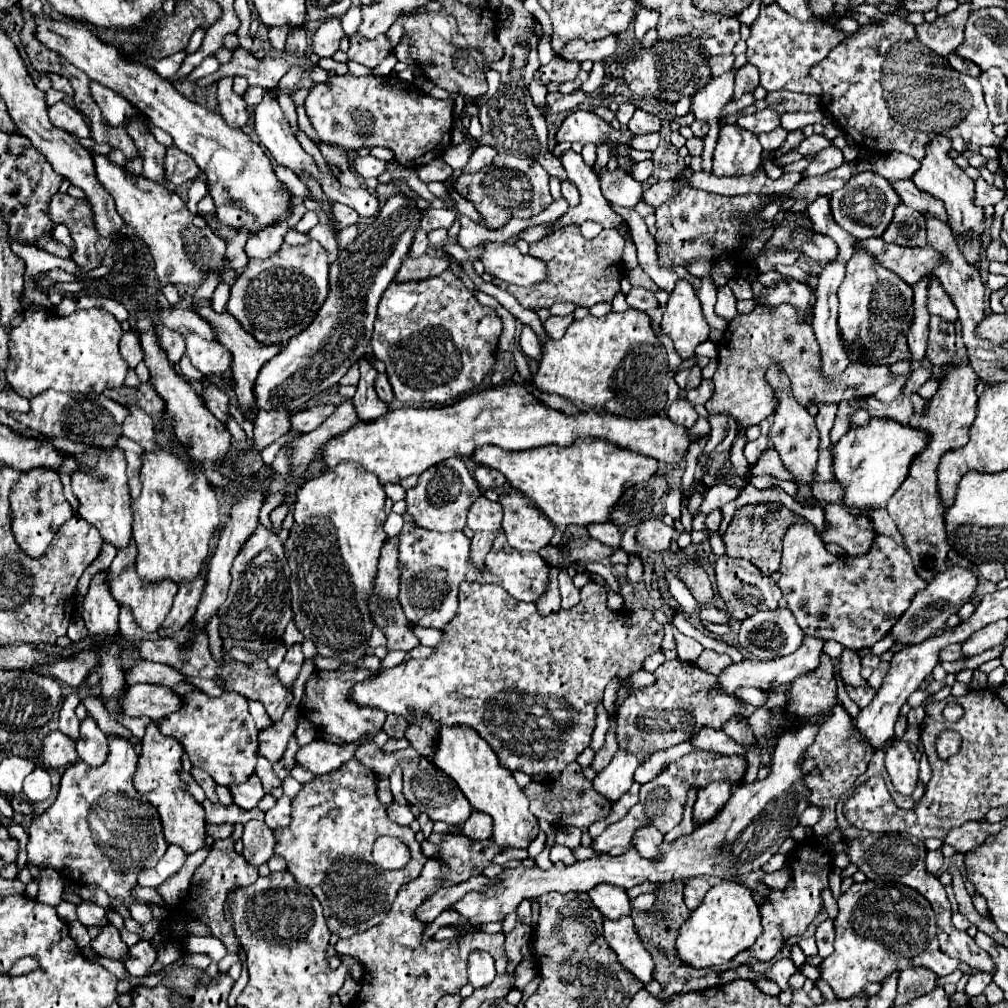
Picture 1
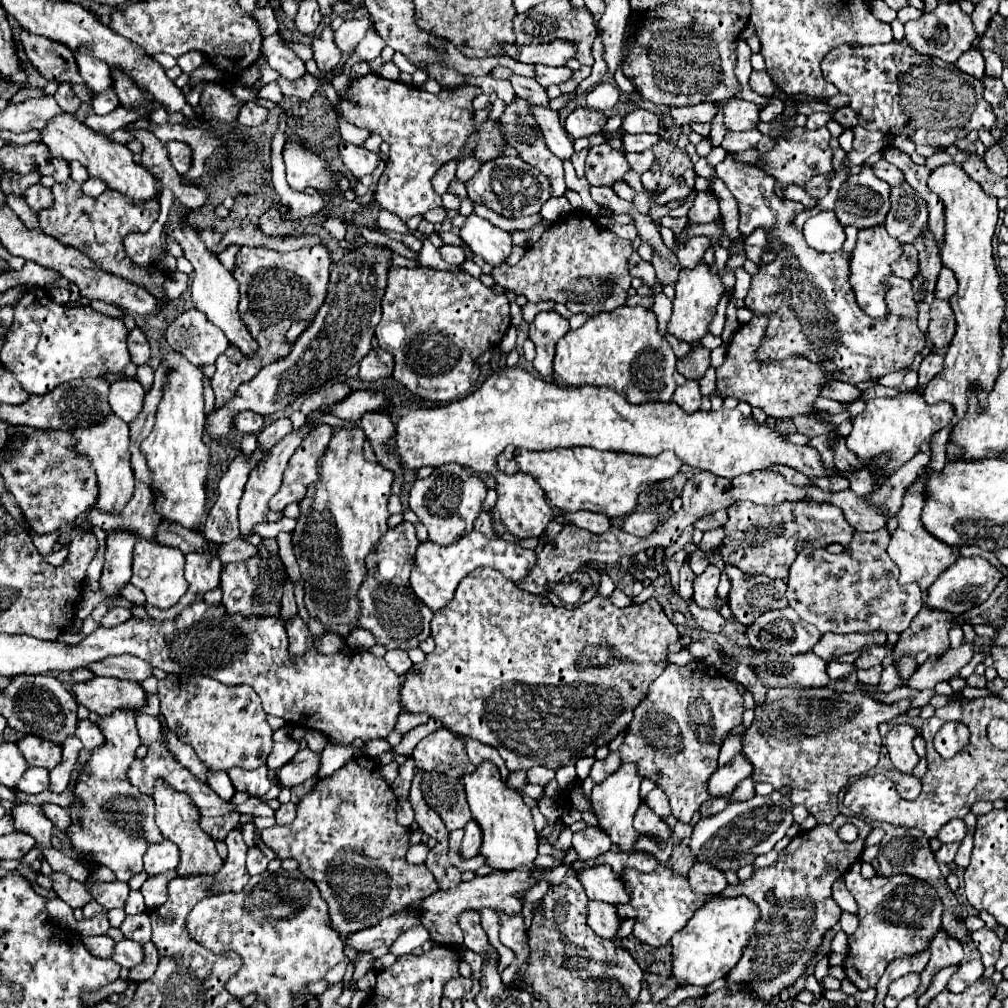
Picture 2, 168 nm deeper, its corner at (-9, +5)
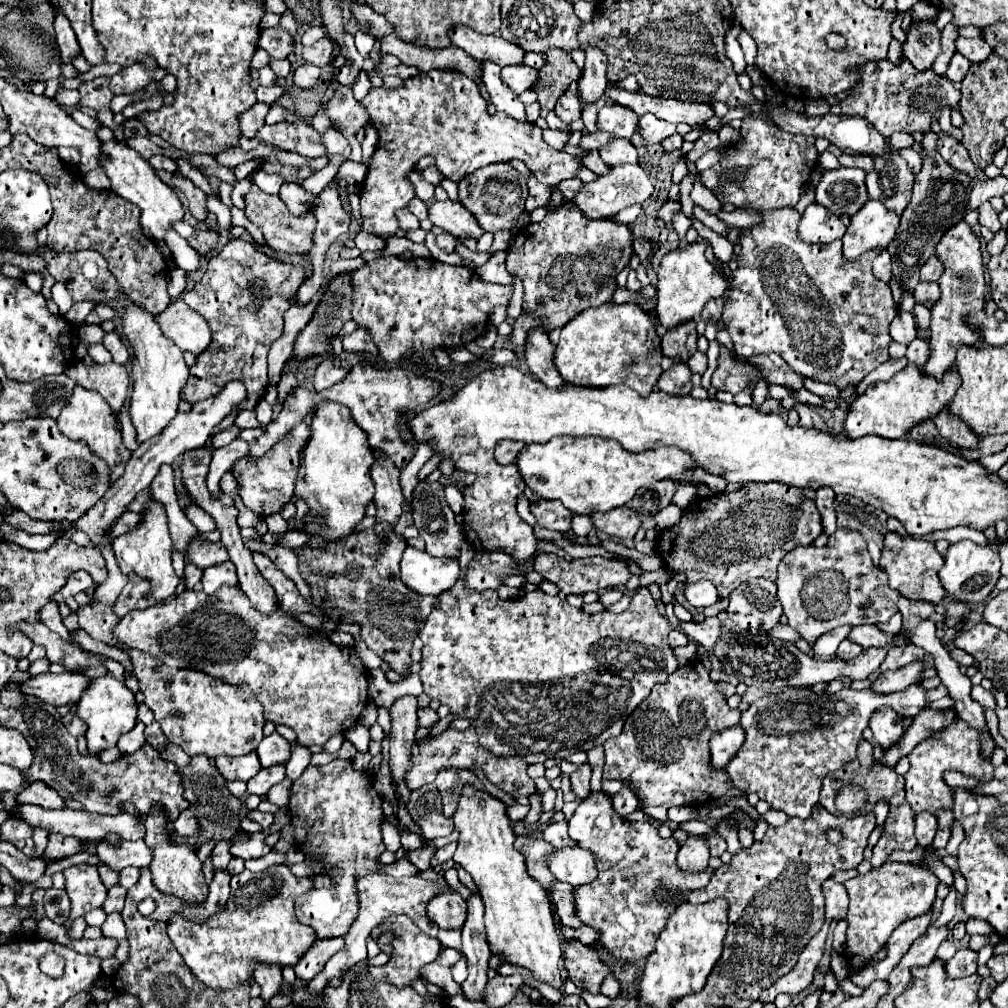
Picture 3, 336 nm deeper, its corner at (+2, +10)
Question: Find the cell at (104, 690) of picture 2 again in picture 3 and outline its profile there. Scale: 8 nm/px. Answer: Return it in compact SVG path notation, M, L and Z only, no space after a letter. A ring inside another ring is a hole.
M44 673L38 677L32 677L30 681L24 681L24 693L32 693L36 697L40 697L42 701L48 701L50 705L56 707L72 707L80 701L80 697L84 695L84 691L90 685L90 677L86 677L84 673Z

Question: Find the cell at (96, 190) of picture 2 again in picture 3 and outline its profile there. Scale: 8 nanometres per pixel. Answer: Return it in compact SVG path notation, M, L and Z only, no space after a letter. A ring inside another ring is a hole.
M102 169L88 171L88 173L84 175L84 183L86 183L90 189L110 189L110 179L108 179L108 175L106 175Z

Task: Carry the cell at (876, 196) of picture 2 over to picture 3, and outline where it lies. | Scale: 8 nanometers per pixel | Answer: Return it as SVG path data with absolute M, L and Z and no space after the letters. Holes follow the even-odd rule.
M834 169L824 171L820 183L816 185L816 203L832 211L834 215L852 217L868 201L868 191L864 183L866 173L862 169Z

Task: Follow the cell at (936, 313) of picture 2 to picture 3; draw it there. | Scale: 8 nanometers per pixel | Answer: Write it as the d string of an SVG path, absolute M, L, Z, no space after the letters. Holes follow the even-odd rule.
M920 283L914 291L914 297L916 297L916 303L922 303L931 309L940 297L940 287L938 287L938 283Z

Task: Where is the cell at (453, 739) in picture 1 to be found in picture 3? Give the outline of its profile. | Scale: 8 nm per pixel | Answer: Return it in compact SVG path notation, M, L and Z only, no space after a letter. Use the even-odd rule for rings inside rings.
M464 785L454 825L460 831L454 861L460 863L474 879L486 905L486 935L492 953L504 955L506 963L528 967L534 977L562 991L560 979L560 945L552 919L552 907L546 891L526 871L524 855L514 847L516 835L506 815L506 805L486 791Z

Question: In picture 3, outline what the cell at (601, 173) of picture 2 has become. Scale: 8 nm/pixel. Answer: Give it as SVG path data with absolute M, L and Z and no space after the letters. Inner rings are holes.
M434 69L410 77L408 85L400 89L372 87L360 105L368 111L370 123L380 135L368 175L360 189L362 229L376 235L390 237L398 231L396 211L408 207L408 203L416 197L414 185L408 181L408 173L414 171L414 165L424 155L434 155L444 177L456 183L484 165L510 159L524 161L544 185L552 187L584 169L580 155L554 151L546 145L540 127L520 125L520 121L512 121L506 113L490 115L478 85L462 73Z

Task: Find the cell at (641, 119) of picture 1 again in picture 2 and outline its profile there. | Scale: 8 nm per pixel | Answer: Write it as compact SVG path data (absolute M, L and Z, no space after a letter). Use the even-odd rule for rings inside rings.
M633 110L627 116L623 116L621 128L627 134L641 134L641 132L657 134L659 132L659 118L647 110Z

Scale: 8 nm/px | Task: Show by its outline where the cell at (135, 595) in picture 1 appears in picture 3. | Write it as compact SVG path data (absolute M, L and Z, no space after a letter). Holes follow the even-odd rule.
M150 501L146 505L146 513L144 513L144 521L134 529L134 531L128 531L120 537L116 537L112 541L112 549L114 549L114 555L118 559L118 565L120 565L120 571L124 575L138 575L138 577L144 577L150 581L150 589L152 589L152 595L156 599L166 599L170 595L174 595L176 591L176 585L178 585L178 575L174 573L174 567L172 567L172 559L170 559L170 553L172 553L172 539L170 539L170 533L168 533L168 521L166 521L166 511L162 505L158 505L158 501Z

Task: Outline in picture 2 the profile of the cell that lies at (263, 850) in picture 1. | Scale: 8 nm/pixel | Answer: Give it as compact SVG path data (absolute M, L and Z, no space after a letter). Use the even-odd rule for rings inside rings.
M251 846L251 848L247 850L247 872L249 872L251 876L263 874L263 872L267 870L267 864L269 864L269 860L267 860L265 854L261 852L261 848Z

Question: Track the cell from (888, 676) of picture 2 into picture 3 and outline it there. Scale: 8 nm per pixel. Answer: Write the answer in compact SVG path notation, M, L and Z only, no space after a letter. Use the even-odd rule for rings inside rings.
M908 645L904 649L892 649L892 653L888 653L888 657L884 659L884 663L880 665L880 671L886 673L886 671L896 671L916 659L922 659L926 655L926 651L922 647L916 647L916 645Z

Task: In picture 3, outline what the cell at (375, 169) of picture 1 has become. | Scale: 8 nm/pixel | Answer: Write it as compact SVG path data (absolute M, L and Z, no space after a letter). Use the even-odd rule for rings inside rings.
M330 127L330 129L324 133L322 143L324 143L328 155L340 155L340 157L344 157L344 159L350 157L350 143L348 143L348 139L346 139L340 131L336 131L336 129Z

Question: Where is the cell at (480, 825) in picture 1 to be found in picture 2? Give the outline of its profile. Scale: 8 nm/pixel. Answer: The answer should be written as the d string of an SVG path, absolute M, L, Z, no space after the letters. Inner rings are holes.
M469 822L465 826L465 836L463 836L463 842L461 842L461 858L473 858L477 852L479 852L479 844L481 844L481 832L479 832L479 826L475 826L477 822Z

